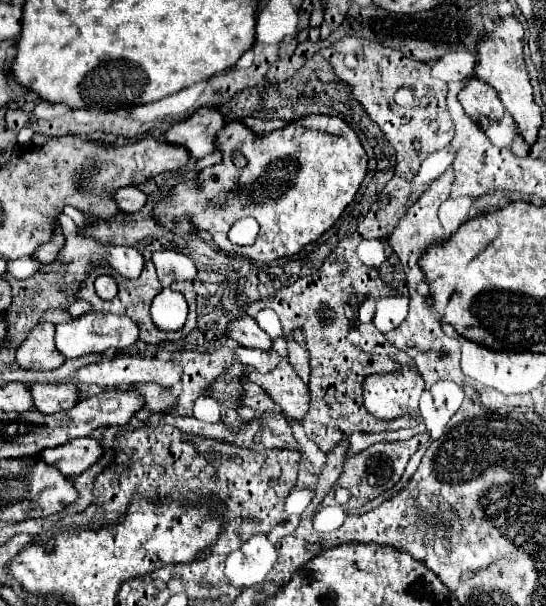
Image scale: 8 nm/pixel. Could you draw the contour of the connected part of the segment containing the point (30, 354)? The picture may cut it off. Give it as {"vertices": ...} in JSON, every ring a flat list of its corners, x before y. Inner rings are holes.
{"vertices":[[37,324,27,340,17,348,17,364,29,370,55,370,65,362,65,356,55,346,55,324]]}

